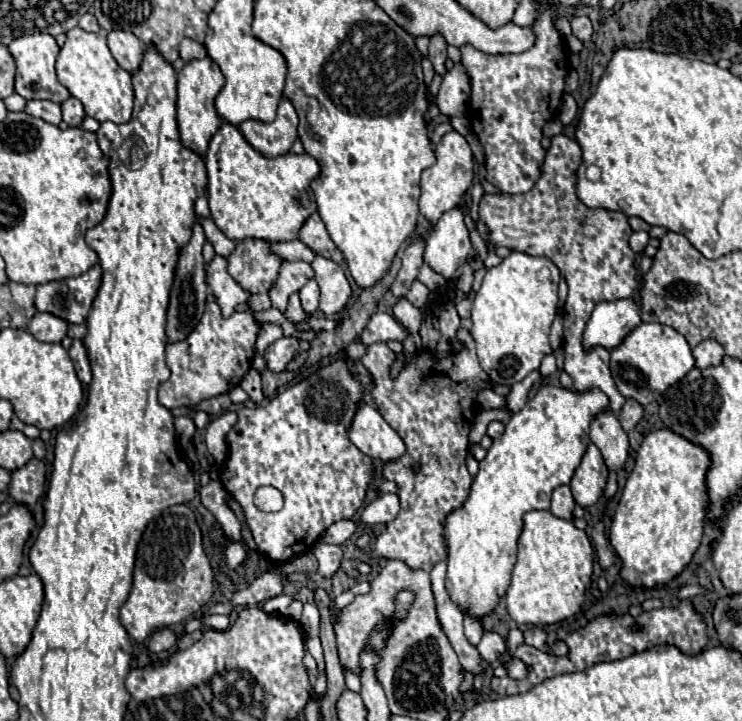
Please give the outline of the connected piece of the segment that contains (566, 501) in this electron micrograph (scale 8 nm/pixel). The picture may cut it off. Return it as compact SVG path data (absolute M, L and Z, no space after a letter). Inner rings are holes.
M559 486L553 490L553 500L551 500L551 512L557 518L565 518L571 520L573 518L573 508L575 508L575 500L571 494L569 486Z

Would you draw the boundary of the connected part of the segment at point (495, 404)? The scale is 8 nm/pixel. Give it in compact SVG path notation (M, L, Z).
M485 388L485 390L481 390L481 392L477 394L475 402L479 404L481 410L491 410L491 408L499 408L499 406L503 406L505 398L503 398L503 396L497 396L493 390Z

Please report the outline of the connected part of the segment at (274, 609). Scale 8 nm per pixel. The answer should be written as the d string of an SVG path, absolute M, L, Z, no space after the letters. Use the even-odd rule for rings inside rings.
M287 596L287 598L271 598L271 600L267 600L267 602L263 604L263 610L265 610L267 614L283 614L285 608L289 608L291 602L293 602L291 596Z

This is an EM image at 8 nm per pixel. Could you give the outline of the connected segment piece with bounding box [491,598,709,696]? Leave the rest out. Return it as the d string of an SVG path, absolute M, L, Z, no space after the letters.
M689 598L681 600L677 608L657 608L657 610L641 612L639 616L629 616L629 614L627 616L599 616L599 618L591 620L585 628L567 636L569 654L563 658L545 654L545 652L541 652L533 646L527 646L527 644L519 644L513 656L525 664L531 664L533 670L529 672L529 676L525 680L513 680L509 676L493 678L491 688L499 696L523 694L523 692L529 692L533 686L537 686L553 676L569 674L569 672L583 672L583 670L591 668L593 664L621 660L621 658L627 658L631 654L643 652L643 650L659 646L659 644L673 644L673 646L681 648L685 654L699 654L707 646L707 642L709 642L707 620L703 614L699 614L695 610L695 606Z

